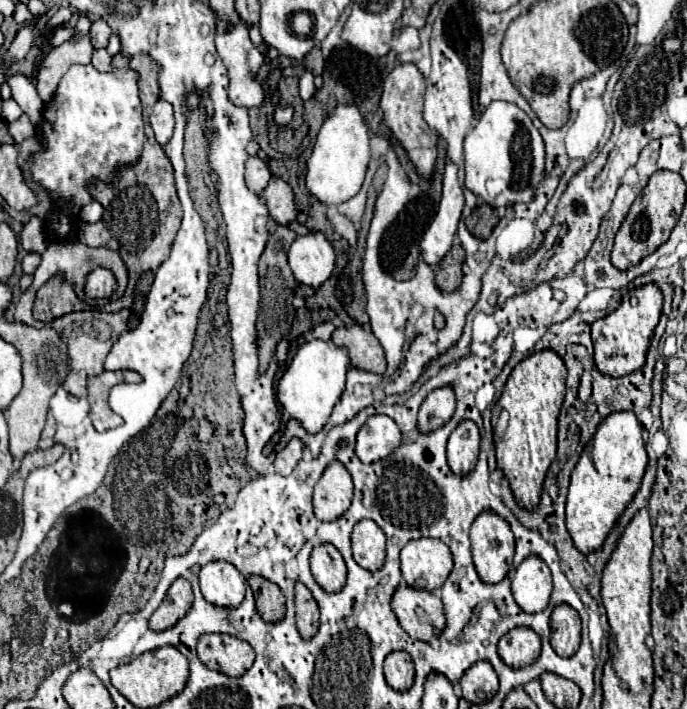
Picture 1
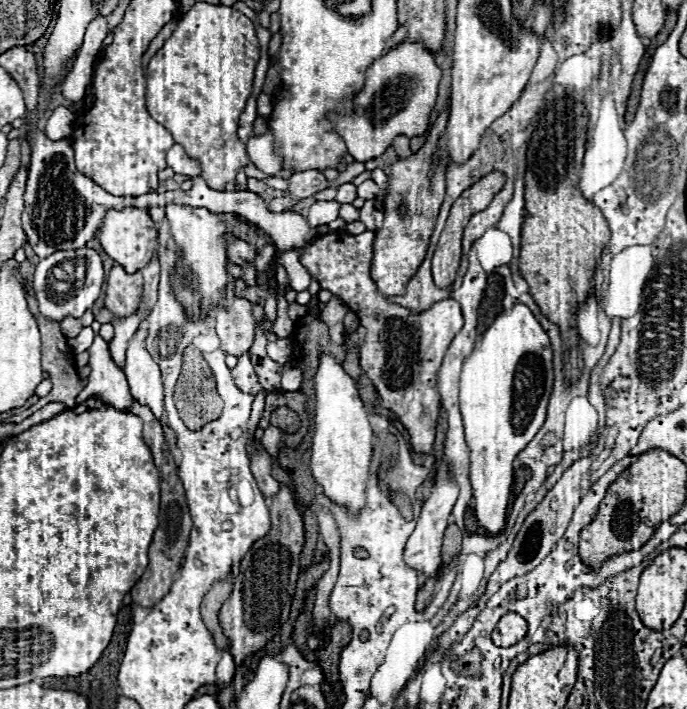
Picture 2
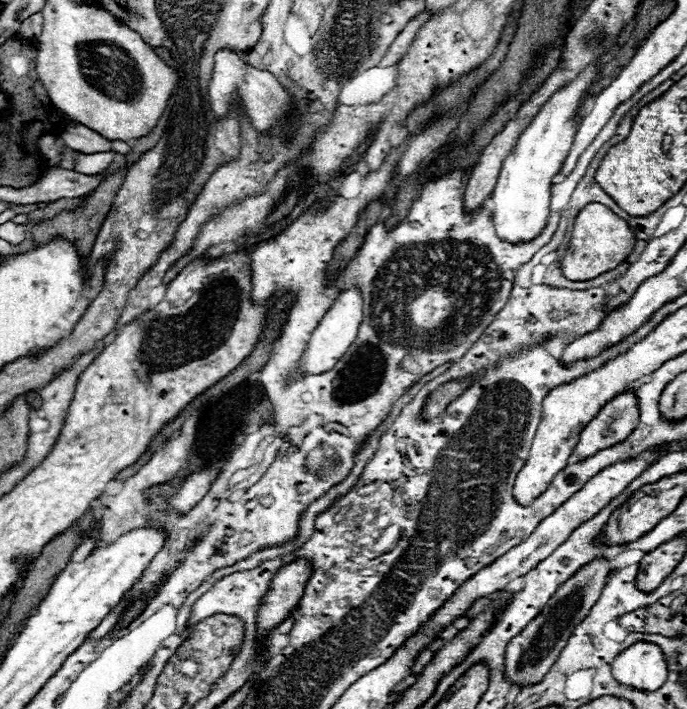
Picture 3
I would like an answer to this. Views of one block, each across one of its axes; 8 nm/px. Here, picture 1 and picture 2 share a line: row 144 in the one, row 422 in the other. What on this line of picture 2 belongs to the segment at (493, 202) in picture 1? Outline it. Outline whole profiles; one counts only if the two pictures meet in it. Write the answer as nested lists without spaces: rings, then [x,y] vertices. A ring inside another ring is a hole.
[[[514,304],[510,310],[498,314],[490,328],[482,334],[482,340],[464,360],[464,368],[460,372],[460,410],[466,428],[466,444],[470,448],[470,482],[476,500],[476,518],[488,534],[498,534],[504,530],[514,458],[542,428],[546,420],[548,398],[552,394],[552,384],[552,344],[526,304]]]

